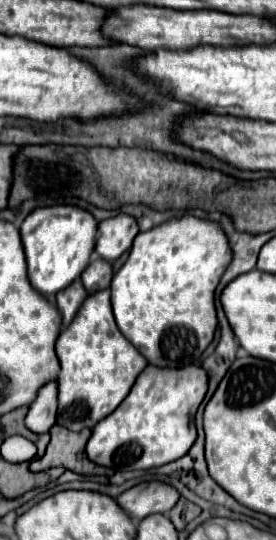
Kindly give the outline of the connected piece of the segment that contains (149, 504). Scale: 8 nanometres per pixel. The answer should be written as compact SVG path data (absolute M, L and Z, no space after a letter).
M142 482L118 496L120 508L132 518L146 518L150 514L168 514L178 502L180 494L164 482Z

